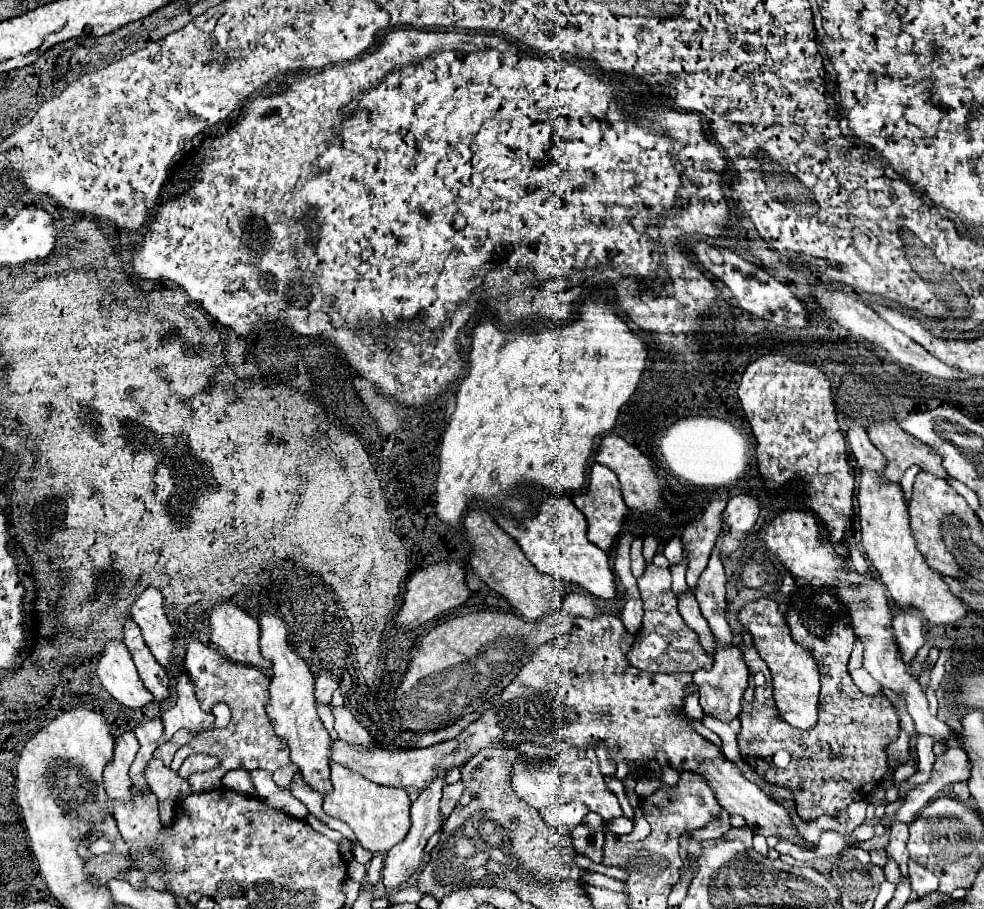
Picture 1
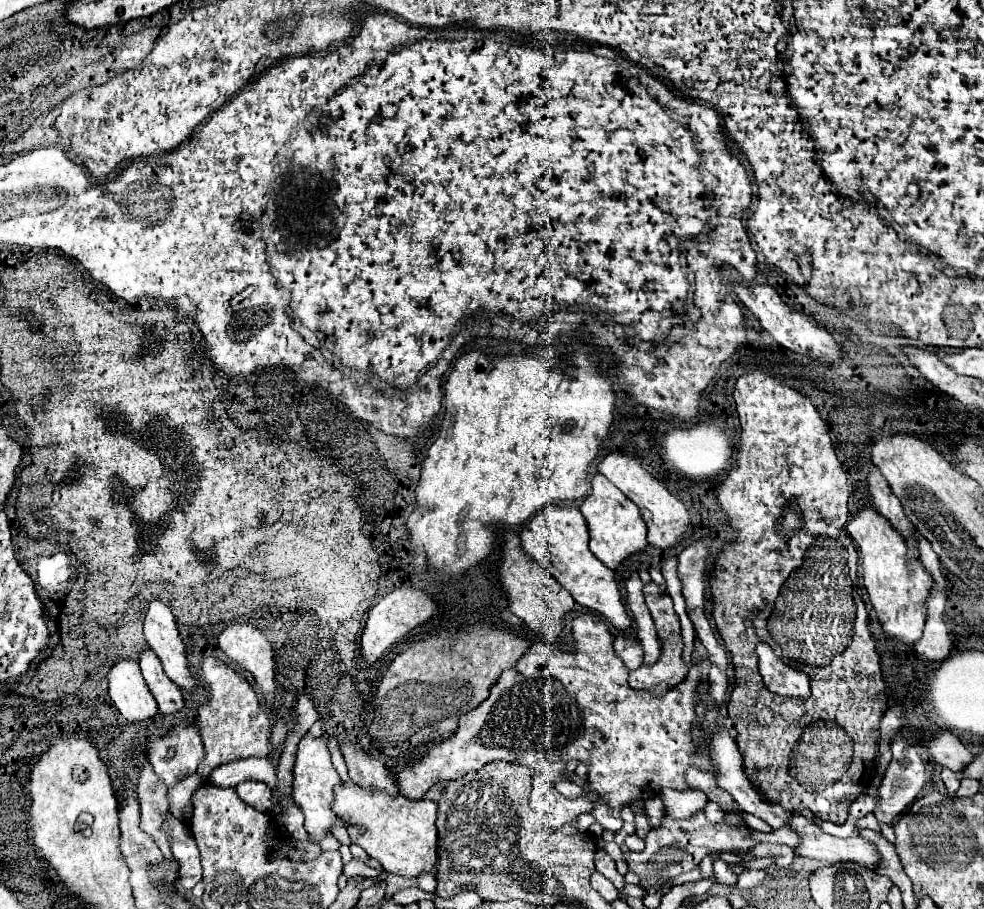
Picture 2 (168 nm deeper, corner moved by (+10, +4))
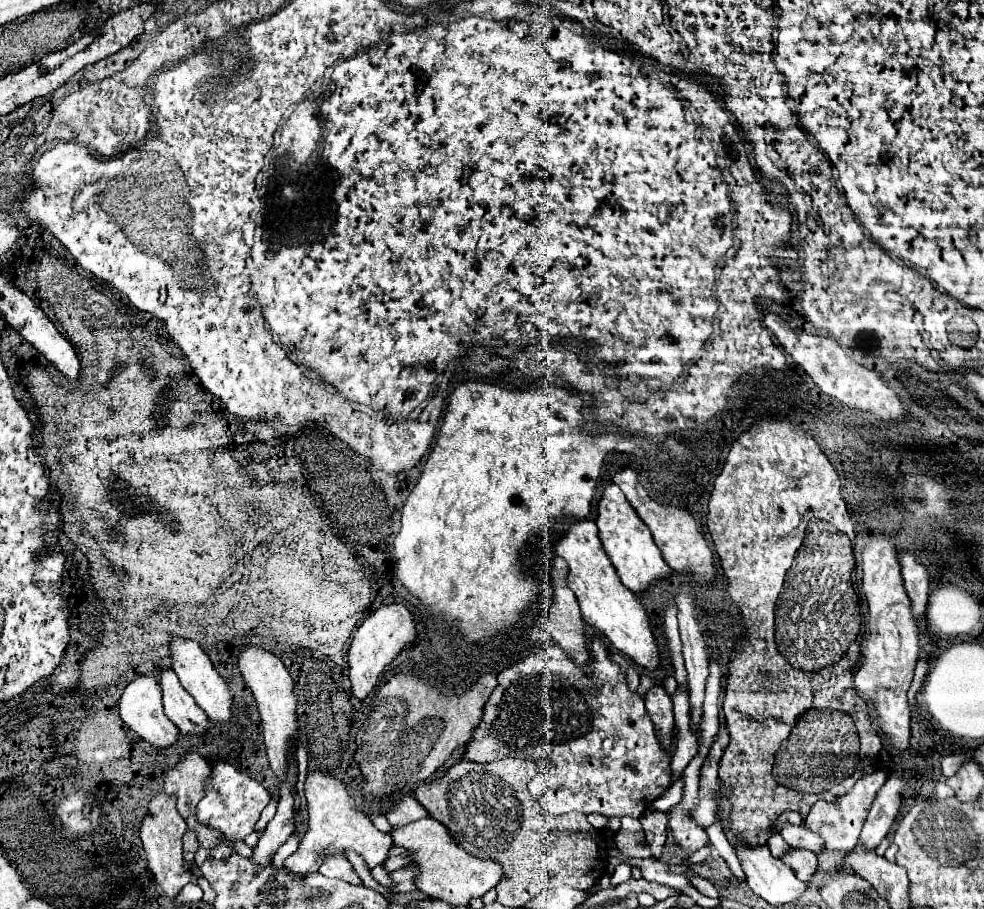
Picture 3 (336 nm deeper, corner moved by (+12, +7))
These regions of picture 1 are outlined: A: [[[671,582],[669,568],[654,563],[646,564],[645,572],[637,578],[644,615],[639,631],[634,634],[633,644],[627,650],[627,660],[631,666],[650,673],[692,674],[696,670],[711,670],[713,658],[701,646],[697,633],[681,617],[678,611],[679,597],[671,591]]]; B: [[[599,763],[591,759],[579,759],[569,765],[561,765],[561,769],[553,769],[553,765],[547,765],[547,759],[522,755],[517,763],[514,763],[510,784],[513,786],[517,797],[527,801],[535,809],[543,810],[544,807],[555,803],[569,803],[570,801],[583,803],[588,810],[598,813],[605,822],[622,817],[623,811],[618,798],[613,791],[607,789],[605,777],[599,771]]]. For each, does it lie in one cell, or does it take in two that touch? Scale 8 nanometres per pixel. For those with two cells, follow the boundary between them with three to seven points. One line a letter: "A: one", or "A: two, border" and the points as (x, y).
A: one
B: one

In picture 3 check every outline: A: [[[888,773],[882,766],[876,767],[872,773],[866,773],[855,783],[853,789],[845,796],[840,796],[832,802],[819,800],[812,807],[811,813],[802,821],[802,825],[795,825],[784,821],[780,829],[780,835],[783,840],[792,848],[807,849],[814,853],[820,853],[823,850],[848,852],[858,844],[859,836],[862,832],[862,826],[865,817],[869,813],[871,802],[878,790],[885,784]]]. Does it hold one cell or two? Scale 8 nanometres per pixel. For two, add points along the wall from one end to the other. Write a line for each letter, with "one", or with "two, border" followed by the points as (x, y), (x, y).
A: two, border (802, 825), (822, 840), (822, 850)

